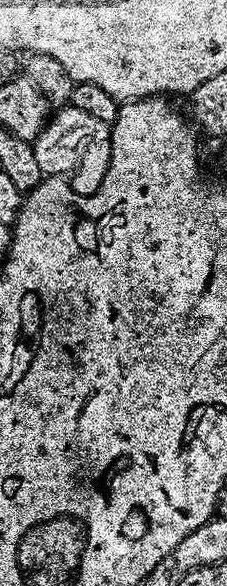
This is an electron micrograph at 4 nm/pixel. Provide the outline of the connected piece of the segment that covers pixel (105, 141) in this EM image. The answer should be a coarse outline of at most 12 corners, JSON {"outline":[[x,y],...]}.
{"outline":[[72,104],[33,142],[43,174],[102,181],[111,126]]}

